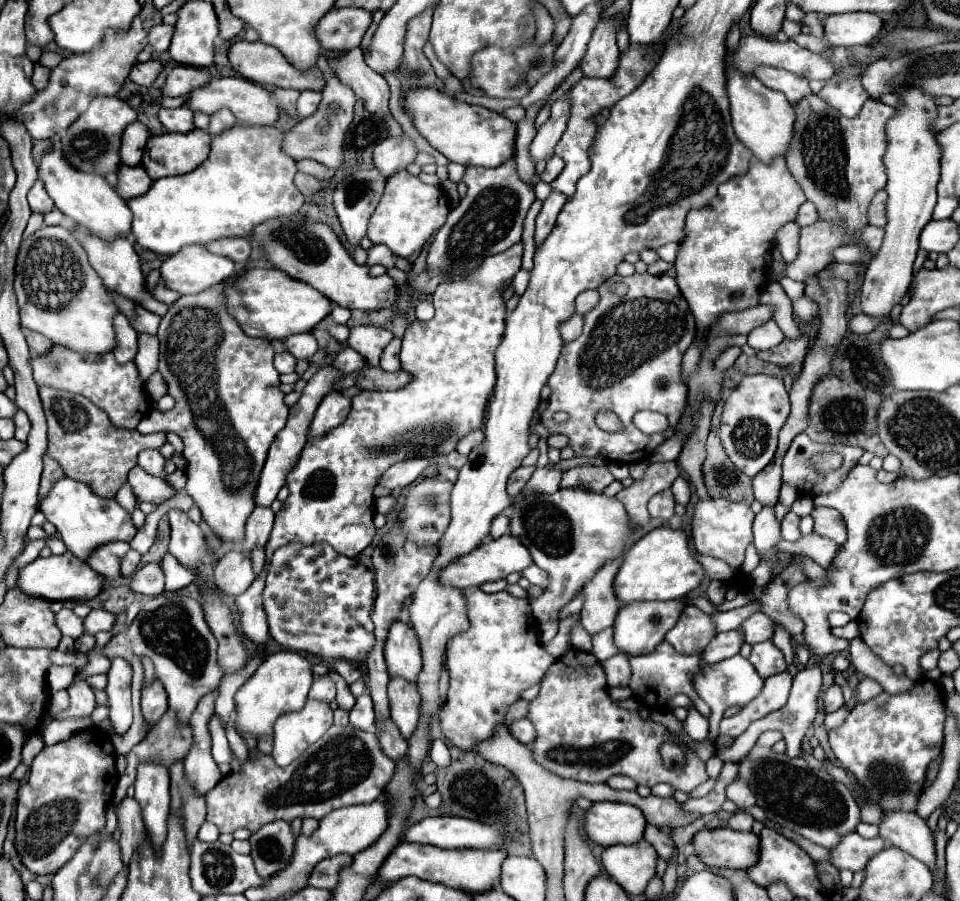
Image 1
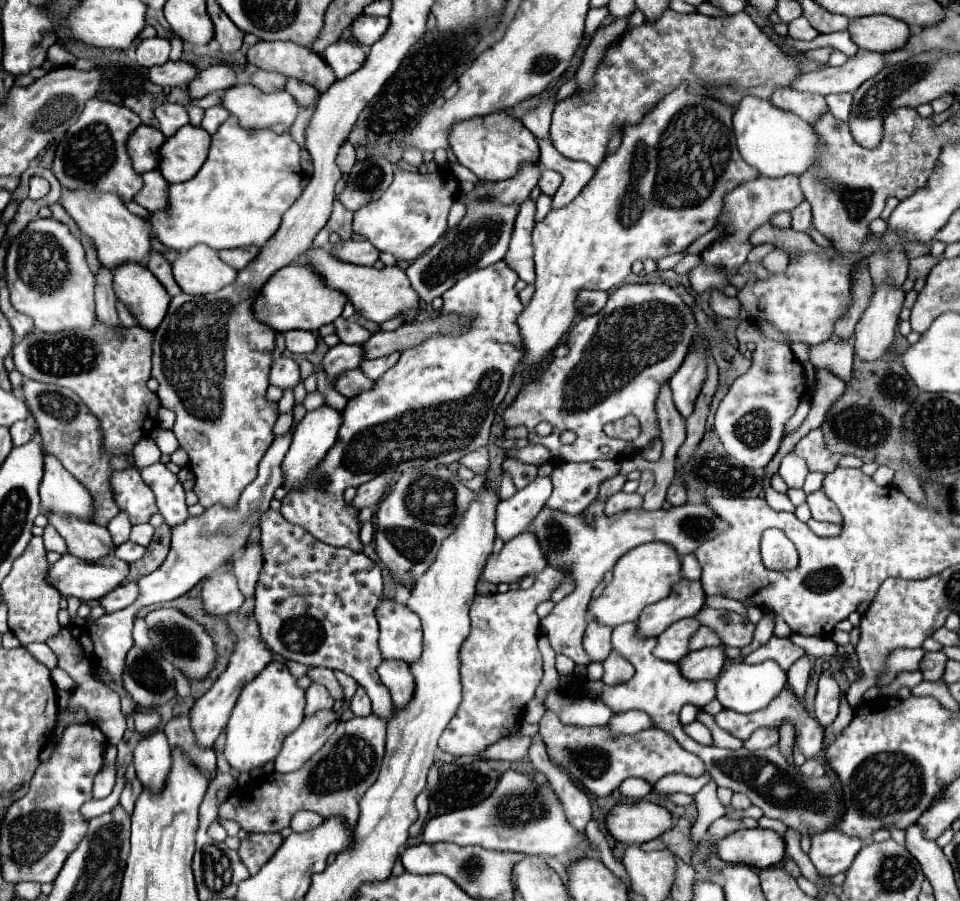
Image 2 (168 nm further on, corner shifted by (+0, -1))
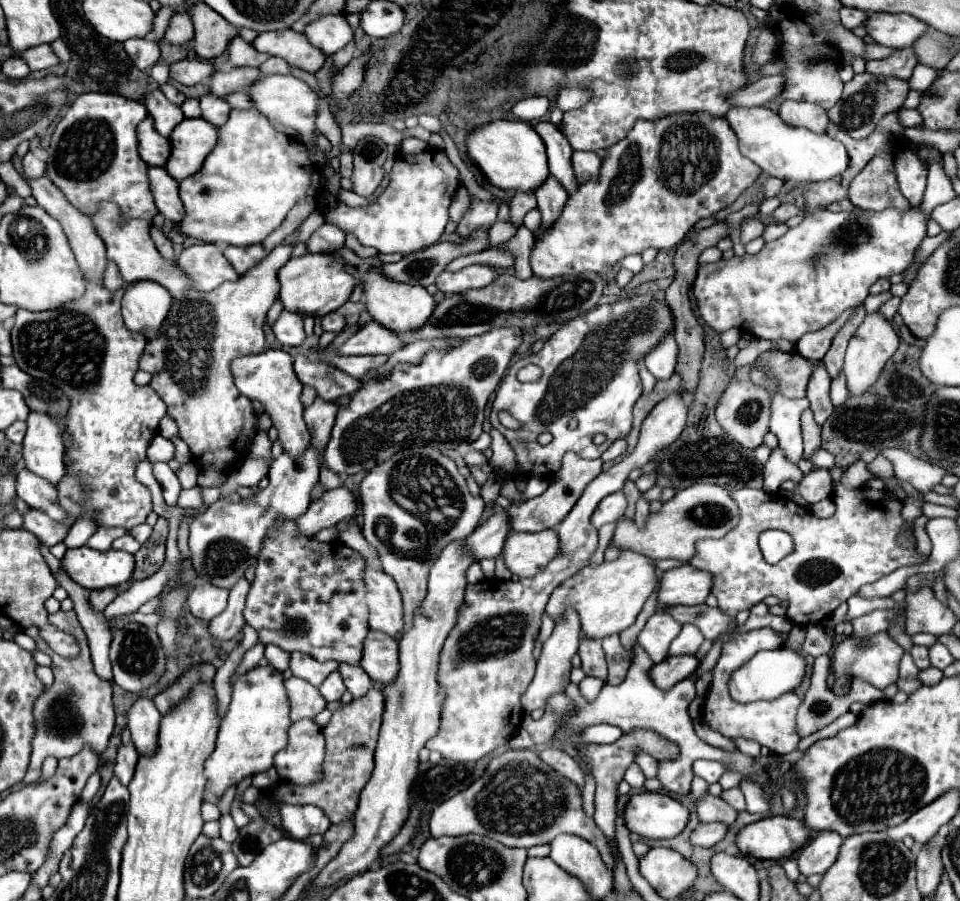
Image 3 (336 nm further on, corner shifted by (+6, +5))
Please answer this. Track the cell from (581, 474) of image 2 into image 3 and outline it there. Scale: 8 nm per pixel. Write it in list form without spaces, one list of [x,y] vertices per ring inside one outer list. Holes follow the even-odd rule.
[[[566,453],[564,459],[562,459],[562,467],[554,473],[554,479],[550,483],[550,487],[526,501],[526,503],[520,503],[516,507],[510,509],[510,525],[512,525],[512,531],[526,531],[526,533],[534,533],[534,531],[540,531],[540,529],[550,529],[554,525],[558,525],[568,513],[570,509],[576,505],[576,501],[580,499],[580,495],[584,493],[586,485],[598,477],[602,471],[602,459],[582,459],[574,453]]]

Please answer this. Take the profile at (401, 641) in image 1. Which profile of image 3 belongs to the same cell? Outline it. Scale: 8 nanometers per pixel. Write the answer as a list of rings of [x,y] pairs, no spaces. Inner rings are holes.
[[[368,567],[366,603],[370,611],[370,629],[396,637],[404,629],[404,607],[394,579],[378,567]]]

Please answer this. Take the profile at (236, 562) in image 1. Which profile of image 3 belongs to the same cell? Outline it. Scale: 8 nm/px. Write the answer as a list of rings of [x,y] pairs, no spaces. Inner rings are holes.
[[[202,583],[202,585],[196,585],[188,593],[186,603],[188,603],[188,609],[194,617],[210,621],[222,609],[226,609],[226,601],[228,601],[228,589],[216,587],[212,583]]]

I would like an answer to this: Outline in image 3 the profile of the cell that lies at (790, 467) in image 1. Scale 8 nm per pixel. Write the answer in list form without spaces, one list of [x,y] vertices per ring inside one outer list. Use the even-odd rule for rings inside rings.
[[[810,409],[802,413],[802,437],[804,437],[804,459],[810,459],[810,455],[816,449],[820,449],[820,425],[814,421]]]

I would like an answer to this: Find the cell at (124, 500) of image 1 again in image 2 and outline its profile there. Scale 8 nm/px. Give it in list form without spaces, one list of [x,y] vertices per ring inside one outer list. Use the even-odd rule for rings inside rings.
[[[118,513],[118,515],[108,523],[108,531],[110,531],[110,535],[112,535],[112,543],[114,543],[114,545],[120,545],[120,543],[128,541],[130,529],[132,529],[132,525],[130,525],[126,513]]]

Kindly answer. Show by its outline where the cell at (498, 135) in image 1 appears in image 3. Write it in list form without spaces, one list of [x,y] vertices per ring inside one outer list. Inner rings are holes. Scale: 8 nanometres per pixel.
[[[498,119],[480,125],[466,137],[466,149],[470,161],[484,173],[488,183],[504,191],[534,191],[534,187],[538,187],[538,183],[548,175],[546,147],[534,127],[524,121]]]

